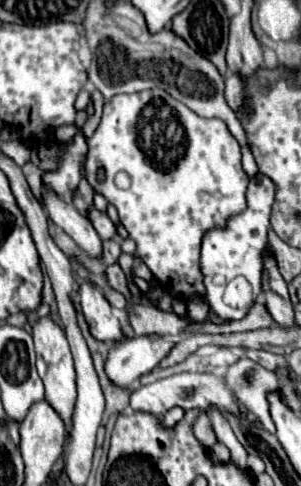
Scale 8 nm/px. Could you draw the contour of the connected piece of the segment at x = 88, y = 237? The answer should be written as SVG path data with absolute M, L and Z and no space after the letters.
M43 184L41 200L49 220L61 230L65 230L81 246L81 250L85 250L89 256L101 254L101 238L97 236L87 216L81 216L73 204L65 204L65 200L57 200L57 196L49 196L49 192L45 192L45 184Z

